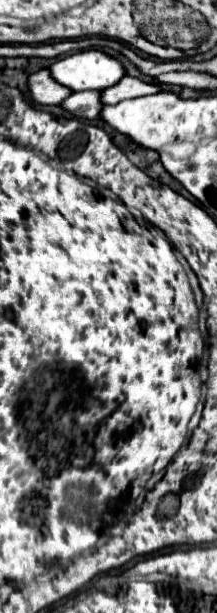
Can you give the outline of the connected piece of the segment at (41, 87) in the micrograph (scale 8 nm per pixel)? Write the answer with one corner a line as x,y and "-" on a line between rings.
39,70
27,78
27,88
29,88
29,100
37,104
59,104
65,100
71,90
65,90
65,86
53,82
47,70

